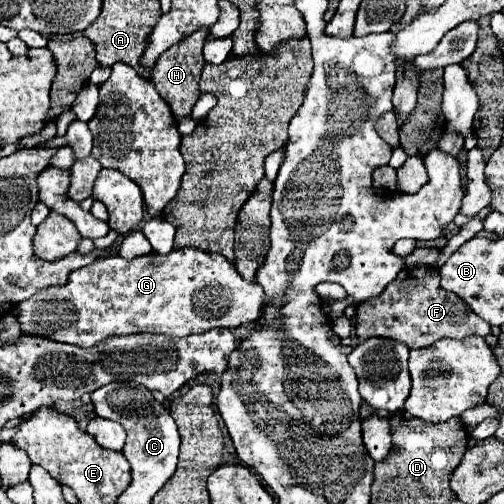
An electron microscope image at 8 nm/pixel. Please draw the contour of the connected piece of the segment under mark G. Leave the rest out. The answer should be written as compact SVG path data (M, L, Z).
M196 248L172 250L166 256L151 252L134 260L120 256L104 256L90 266L78 268L70 274L66 286L54 286L34 294L32 298L16 306L18 322L24 334L54 338L56 342L90 348L108 336L158 332L168 336L202 334L212 328L238 328L246 322L254 322L260 316L264 304L264 290L260 284L250 284L240 278L236 268L220 254L206 254Z

